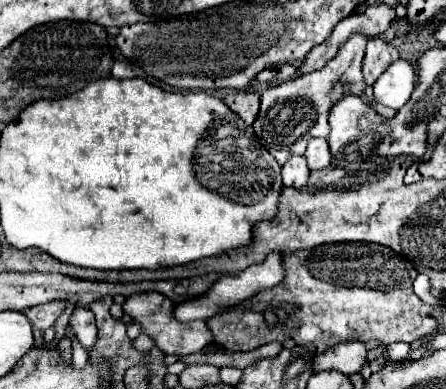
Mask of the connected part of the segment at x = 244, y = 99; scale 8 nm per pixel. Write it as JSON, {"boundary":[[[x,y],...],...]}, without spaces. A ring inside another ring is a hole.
{"boundary":[[[228,90],[224,96],[224,104],[236,112],[246,124],[252,124],[258,114],[260,106],[260,96],[256,92],[238,92],[238,90]]]}

